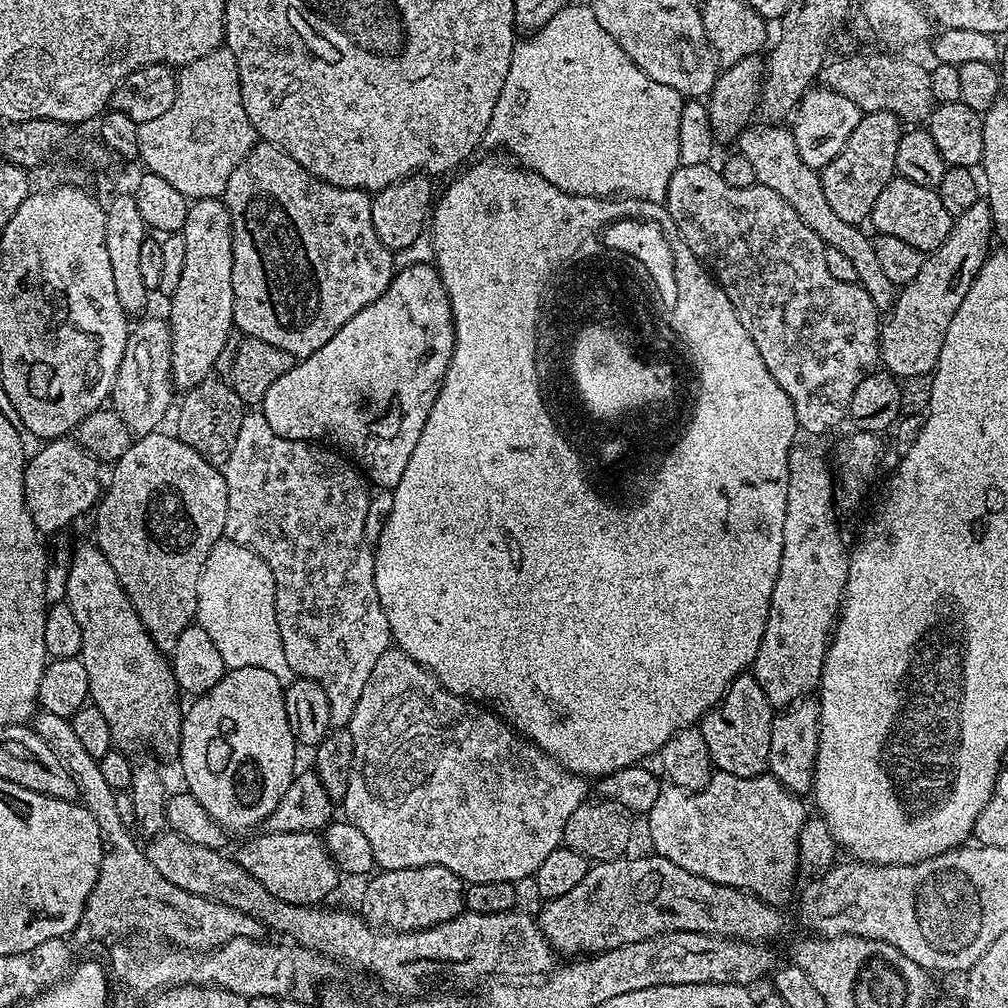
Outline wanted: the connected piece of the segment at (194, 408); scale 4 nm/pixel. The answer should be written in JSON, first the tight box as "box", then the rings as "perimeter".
{"box":[174,375,246,466],"perimeter":[[[223,375],[207,376],[198,386],[187,389],[183,393],[184,401],[180,404],[180,413],[176,416],[174,435],[190,450],[196,450],[206,458],[206,462],[222,466],[226,458],[230,458],[230,450],[234,450],[234,442],[238,438],[238,429],[242,426],[242,418],[246,415],[246,406],[238,394],[234,394],[232,385]]]}

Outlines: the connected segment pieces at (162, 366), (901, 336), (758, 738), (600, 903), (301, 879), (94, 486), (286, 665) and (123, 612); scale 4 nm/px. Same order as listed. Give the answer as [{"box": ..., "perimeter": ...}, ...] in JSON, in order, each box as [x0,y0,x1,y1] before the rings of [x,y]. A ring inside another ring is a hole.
[{"box":[110,319,172,437],"perimeter":[[[167,319],[144,320],[128,334],[126,354],[122,354],[122,366],[118,368],[110,397],[111,407],[123,416],[133,437],[148,436],[157,431],[172,404],[172,330]]]},{"box":[880,198,994,376],"perimeter":[[[981,198],[966,214],[953,219],[950,234],[946,234],[942,246],[927,253],[922,270],[897,291],[896,300],[887,313],[888,320],[886,316],[886,322],[880,325],[880,364],[893,376],[926,376],[935,369],[950,321],[958,314],[962,298],[970,291],[970,282],[974,282],[990,255],[992,236],[994,240],[992,211],[987,199]]]},{"box":[698,674,774,778],"perimeter":[[[750,674],[737,676],[726,694],[700,719],[698,725],[702,738],[706,740],[713,769],[738,778],[765,775],[773,719],[774,709],[766,694],[762,694],[762,686],[758,686]]]},{"box":[538,855,784,958],"perimeter":[[[647,855],[636,856],[633,860],[621,858],[593,863],[586,878],[582,878],[582,882],[574,886],[574,890],[543,905],[538,923],[553,953],[560,955],[561,952],[564,956],[570,956],[566,958],[580,958],[585,954],[609,952],[630,942],[642,942],[646,938],[671,932],[710,934],[724,936],[727,940],[747,940],[750,944],[759,944],[772,942],[783,930],[784,916],[777,905],[760,900],[753,892],[744,892],[741,888],[722,886],[718,882],[698,878],[698,874],[690,874],[690,870],[682,870],[682,866],[674,866],[674,862],[661,856]]]},{"box":[235,832,338,906],"perimeter":[[[264,832],[253,840],[248,840],[240,848],[240,853],[235,853],[235,860],[240,863],[246,874],[258,878],[274,898],[282,898],[282,902],[291,904],[306,904],[309,906],[319,905],[336,888],[336,876],[338,869],[332,861],[332,856],[325,848],[323,839],[314,832],[299,832],[298,834],[282,834],[281,832]]]},{"box":[24,438,102,533],"perimeter":[[[75,438],[47,441],[40,453],[27,457],[24,465],[24,501],[37,532],[59,533],[71,520],[95,509],[102,495],[99,467],[101,465],[96,457],[91,456]]]},{"box":[195,538,294,685],"perimeter":[[[227,538],[220,540],[210,550],[206,566],[198,582],[198,606],[195,623],[210,634],[218,654],[222,654],[225,669],[242,666],[258,666],[278,678],[282,685],[294,679],[290,662],[286,662],[286,650],[282,650],[282,638],[278,634],[276,617],[276,583],[270,566],[258,558],[246,546],[238,546]]]},{"box":[66,543,182,757],"perimeter":[[[95,543],[75,545],[66,590],[66,602],[70,610],[74,610],[74,618],[78,618],[78,626],[82,626],[82,650],[78,659],[86,666],[86,678],[90,678],[88,695],[94,707],[102,710],[106,723],[110,725],[113,745],[129,754],[145,748],[156,756],[175,757],[180,751],[182,693],[176,685],[169,657],[150,638],[146,626],[142,626],[142,618],[138,618],[130,598],[106,562],[106,554],[102,554]]]}]

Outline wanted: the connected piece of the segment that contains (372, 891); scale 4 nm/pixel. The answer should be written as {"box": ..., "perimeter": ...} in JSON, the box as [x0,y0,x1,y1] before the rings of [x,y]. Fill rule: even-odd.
{"box":[358,866,465,932],"perimeter":[[[418,866],[389,872],[380,870],[368,882],[360,896],[358,912],[369,924],[381,930],[417,932],[438,926],[465,911],[465,881],[460,880],[454,870],[446,870],[446,866]]]}

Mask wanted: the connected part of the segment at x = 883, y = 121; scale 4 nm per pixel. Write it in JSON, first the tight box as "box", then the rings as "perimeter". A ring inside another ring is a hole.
{"box":[820,113,902,225],"perimeter":[[[863,113],[844,149],[822,169],[820,181],[826,202],[830,202],[834,214],[838,214],[842,222],[863,225],[871,217],[878,194],[882,194],[896,172],[895,154],[898,153],[901,135],[902,121],[894,114]]]}

